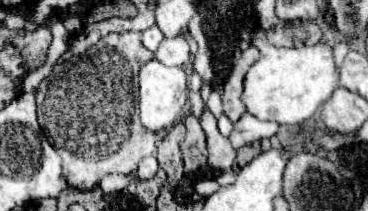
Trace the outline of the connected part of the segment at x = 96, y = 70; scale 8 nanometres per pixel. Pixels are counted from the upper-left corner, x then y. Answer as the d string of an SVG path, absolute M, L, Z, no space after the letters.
M127 31L127 33L111 33L111 35L105 35L103 39L99 39L97 45L89 47L81 57L73 57L65 63L57 63L55 69L51 71L51 75L47 77L47 81L43 81L37 89L37 115L39 115L39 125L43 129L47 129L47 137L53 141L53 147L55 151L61 155L63 159L63 175L69 183L69 187L73 189L81 189L81 191L87 191L87 189L93 189L99 185L99 181L109 175L109 173L119 173L119 175L129 175L137 169L137 163L143 159L143 157L149 157L157 151L157 145L155 145L155 133L147 131L141 123L139 123L139 117L135 115L137 113L137 73L139 73L139 67L141 63L147 63L153 59L153 53L147 51L141 43L141 33L135 33L135 31Z

